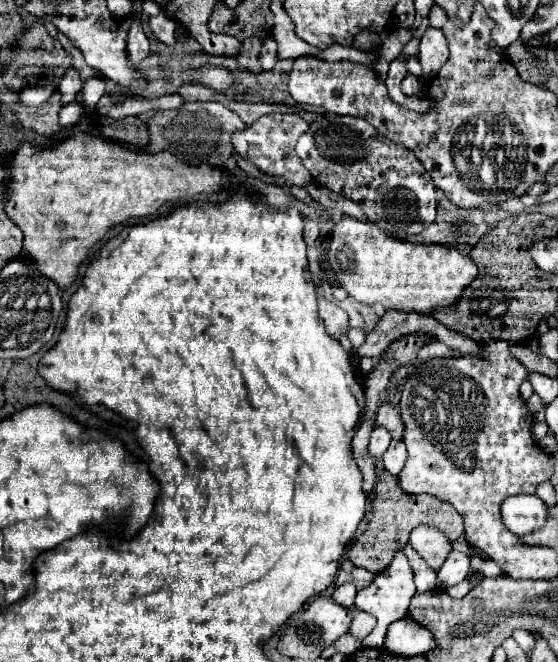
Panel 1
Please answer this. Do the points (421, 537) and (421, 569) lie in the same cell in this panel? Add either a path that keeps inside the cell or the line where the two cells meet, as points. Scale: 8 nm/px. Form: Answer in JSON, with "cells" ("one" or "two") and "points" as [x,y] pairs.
{"cells":"two","points":[[409,545],[415,548],[415,551],[424,558],[430,568],[437,571]]}

